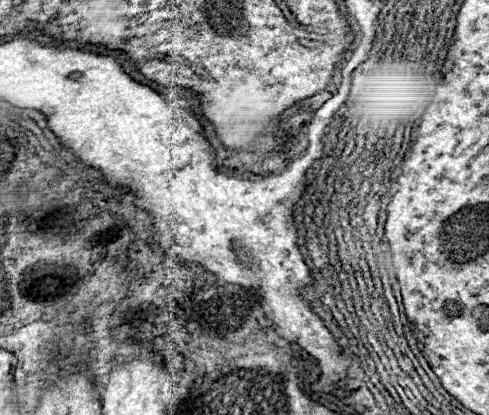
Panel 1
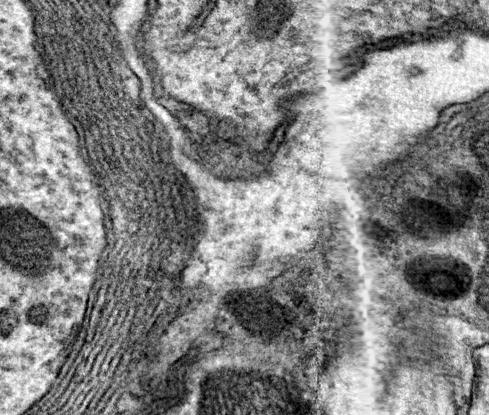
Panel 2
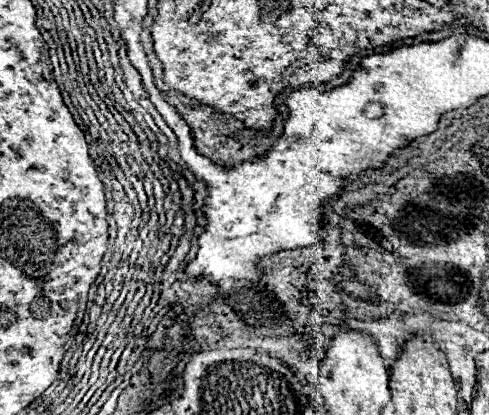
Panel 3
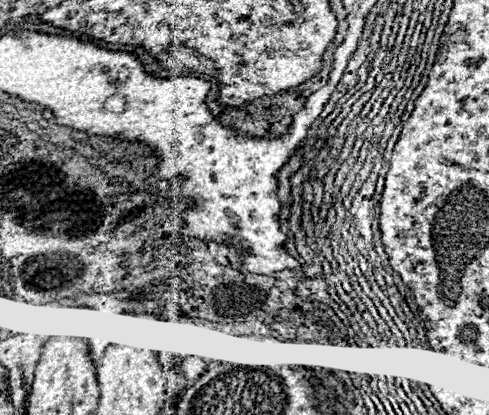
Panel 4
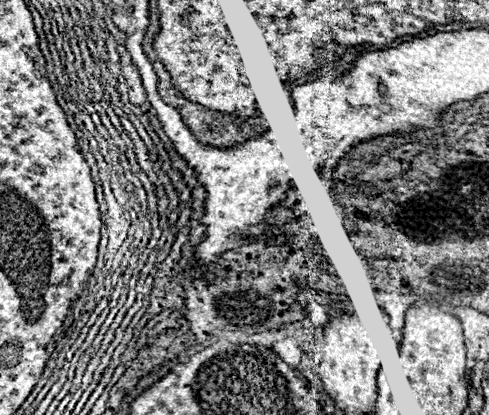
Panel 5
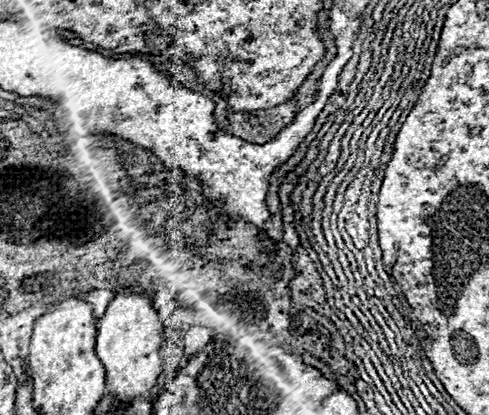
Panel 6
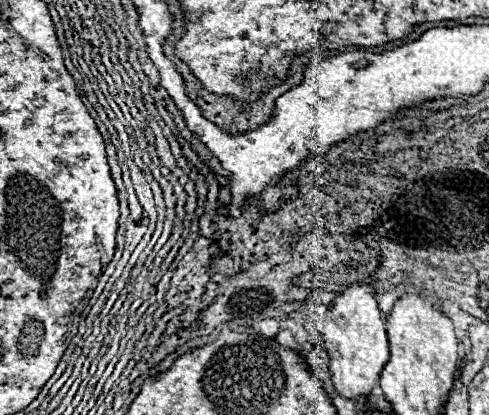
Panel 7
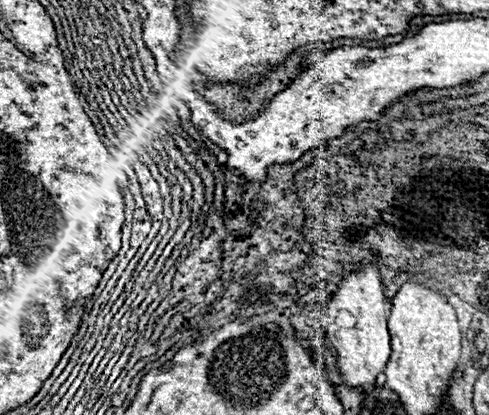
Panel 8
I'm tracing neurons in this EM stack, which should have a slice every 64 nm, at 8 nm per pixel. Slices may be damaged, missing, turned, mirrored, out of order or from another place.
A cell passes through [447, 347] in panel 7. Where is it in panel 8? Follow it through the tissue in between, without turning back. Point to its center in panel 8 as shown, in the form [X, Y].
[425, 335]

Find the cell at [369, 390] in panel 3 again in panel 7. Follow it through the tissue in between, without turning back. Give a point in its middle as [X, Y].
[356, 334]

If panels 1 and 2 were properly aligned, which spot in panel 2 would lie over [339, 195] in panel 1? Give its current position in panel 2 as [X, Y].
[149, 200]

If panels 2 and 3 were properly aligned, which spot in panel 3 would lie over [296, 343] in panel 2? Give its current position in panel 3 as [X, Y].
[296, 338]

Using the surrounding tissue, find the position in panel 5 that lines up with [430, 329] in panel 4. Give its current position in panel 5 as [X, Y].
[46, 350]

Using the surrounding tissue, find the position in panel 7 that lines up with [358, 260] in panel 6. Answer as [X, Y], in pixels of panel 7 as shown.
[133, 255]

